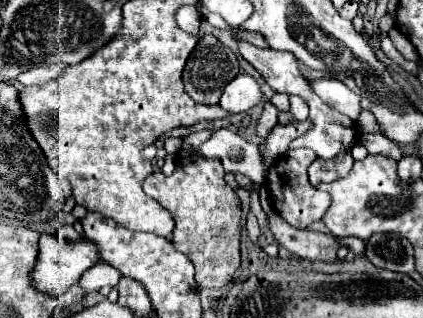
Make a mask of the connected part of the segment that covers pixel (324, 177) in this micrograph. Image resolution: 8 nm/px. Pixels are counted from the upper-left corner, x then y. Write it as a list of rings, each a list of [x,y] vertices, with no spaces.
[[[343,152],[343,154],[337,154],[337,158],[331,158],[331,160],[321,160],[317,158],[311,166],[309,166],[309,182],[313,186],[321,184],[321,182],[333,182],[333,180],[339,180],[343,176],[349,174],[351,166],[353,166],[353,156],[351,152]]]

